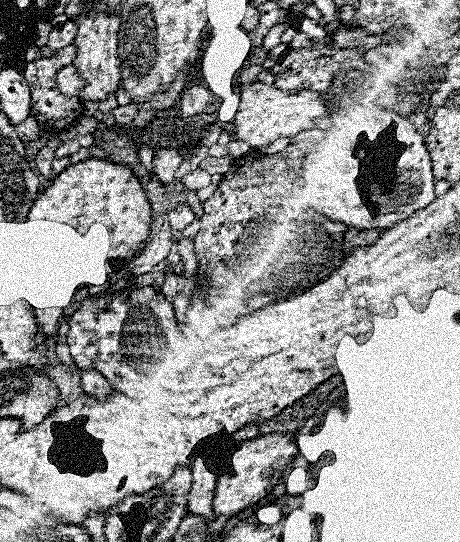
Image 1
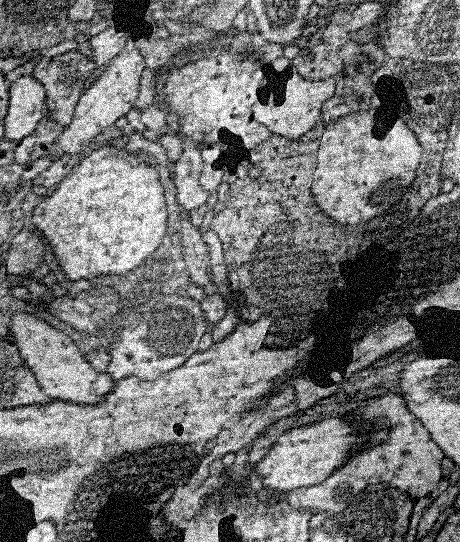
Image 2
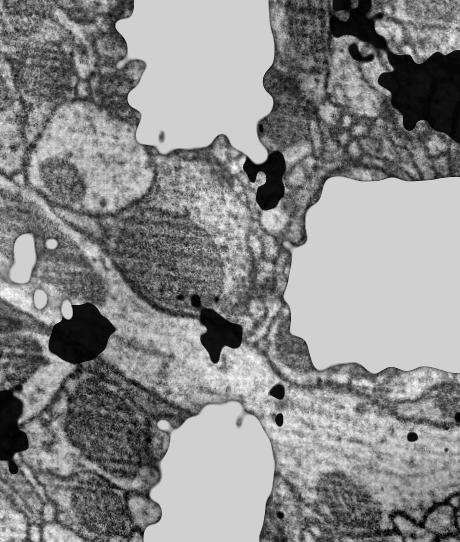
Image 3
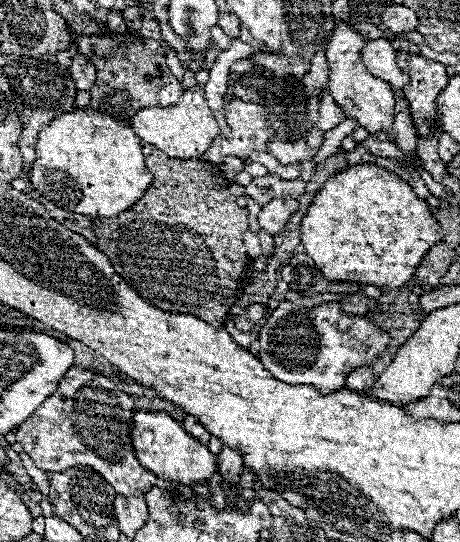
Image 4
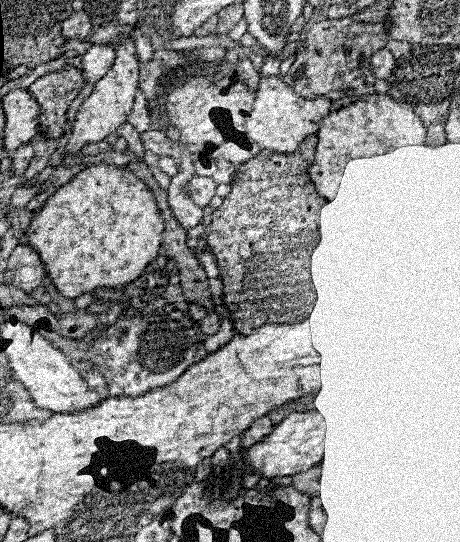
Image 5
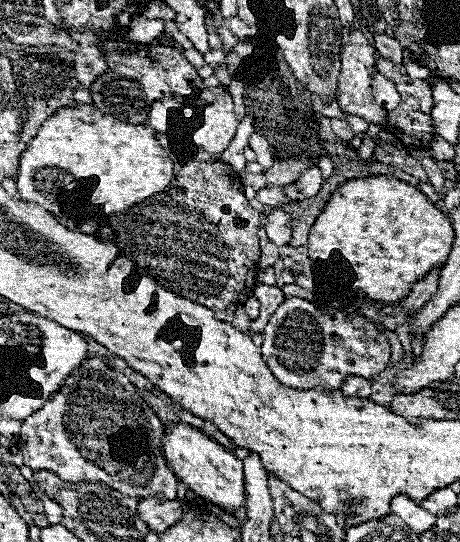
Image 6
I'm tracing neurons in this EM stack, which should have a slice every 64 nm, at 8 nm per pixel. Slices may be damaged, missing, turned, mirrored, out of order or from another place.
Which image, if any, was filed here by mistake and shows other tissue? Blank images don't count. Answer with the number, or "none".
none

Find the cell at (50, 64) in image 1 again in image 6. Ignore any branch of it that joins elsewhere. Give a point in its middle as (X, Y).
(412, 124)

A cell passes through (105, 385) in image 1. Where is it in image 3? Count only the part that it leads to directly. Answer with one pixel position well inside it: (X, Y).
(362, 384)

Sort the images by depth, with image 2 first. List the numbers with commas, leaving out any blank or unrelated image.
2, 5, 4, 3, 6, 1

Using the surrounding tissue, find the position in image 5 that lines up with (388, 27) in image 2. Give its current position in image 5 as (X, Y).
(392, 11)

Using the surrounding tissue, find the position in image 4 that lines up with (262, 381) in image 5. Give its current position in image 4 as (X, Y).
(193, 377)

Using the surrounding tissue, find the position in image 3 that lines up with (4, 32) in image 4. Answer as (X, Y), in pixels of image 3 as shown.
(2, 21)

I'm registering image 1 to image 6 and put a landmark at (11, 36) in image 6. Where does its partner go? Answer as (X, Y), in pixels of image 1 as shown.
(450, 35)

